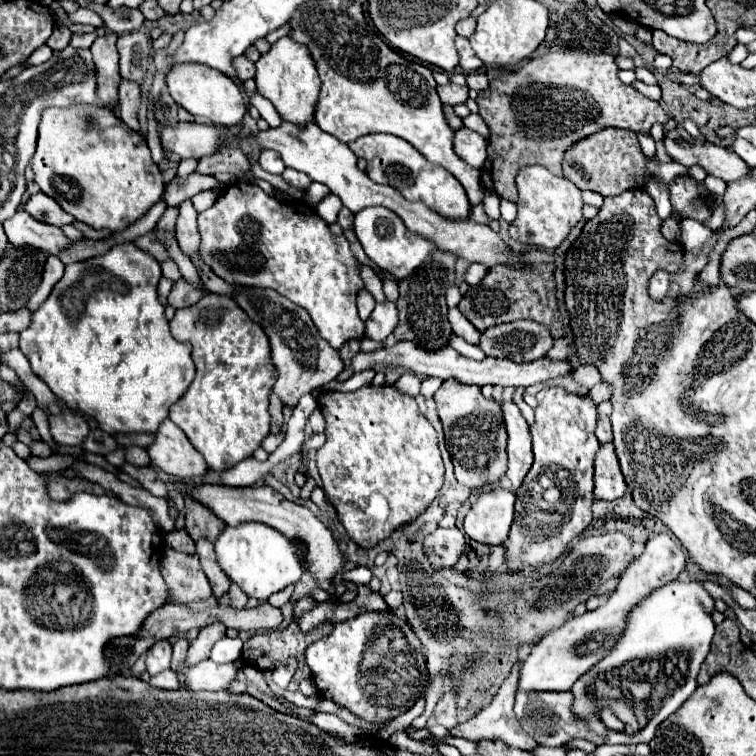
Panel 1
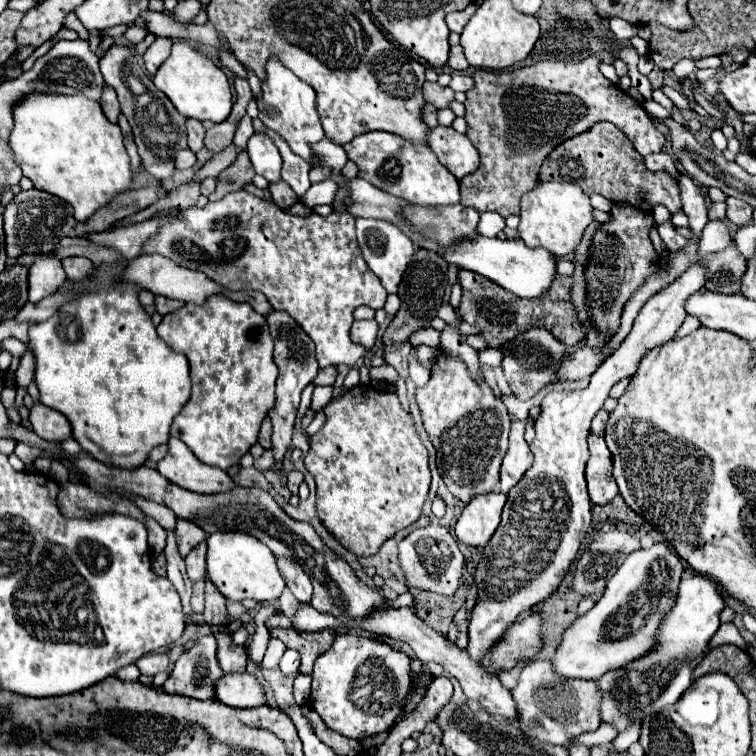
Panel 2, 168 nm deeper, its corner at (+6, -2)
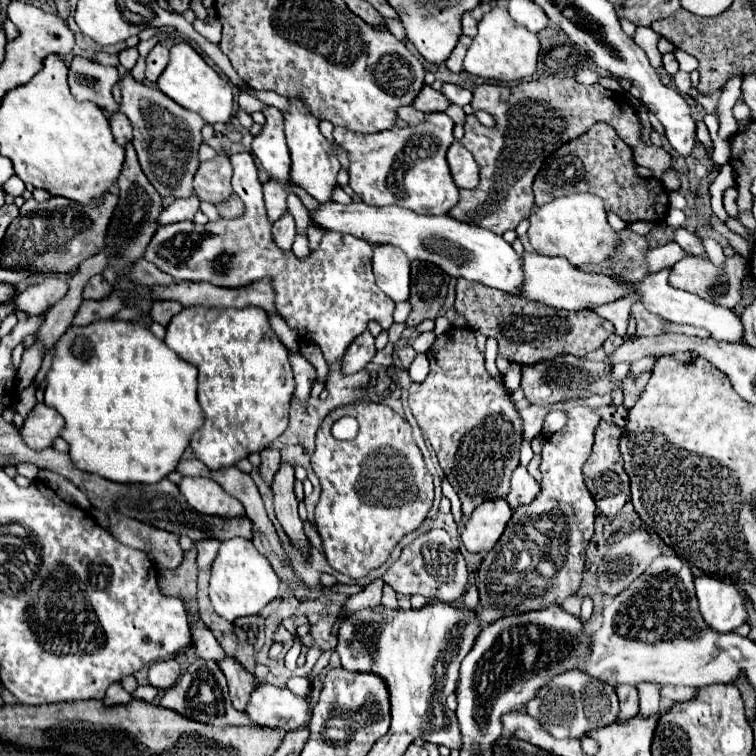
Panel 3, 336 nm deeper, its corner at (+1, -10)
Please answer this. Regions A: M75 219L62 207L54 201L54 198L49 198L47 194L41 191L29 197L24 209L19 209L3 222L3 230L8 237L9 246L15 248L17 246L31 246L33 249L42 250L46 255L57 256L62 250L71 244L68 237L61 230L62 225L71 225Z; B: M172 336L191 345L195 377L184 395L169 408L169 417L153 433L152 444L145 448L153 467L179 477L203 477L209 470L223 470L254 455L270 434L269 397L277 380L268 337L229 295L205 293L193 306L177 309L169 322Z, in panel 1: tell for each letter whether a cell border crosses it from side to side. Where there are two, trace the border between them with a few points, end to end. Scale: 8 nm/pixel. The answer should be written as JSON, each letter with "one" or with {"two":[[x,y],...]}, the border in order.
{"A":{"two":[[22,209],[39,221],[60,227]]},"B":{"two":[[169,416],[169,419],[182,430],[209,469]]}}

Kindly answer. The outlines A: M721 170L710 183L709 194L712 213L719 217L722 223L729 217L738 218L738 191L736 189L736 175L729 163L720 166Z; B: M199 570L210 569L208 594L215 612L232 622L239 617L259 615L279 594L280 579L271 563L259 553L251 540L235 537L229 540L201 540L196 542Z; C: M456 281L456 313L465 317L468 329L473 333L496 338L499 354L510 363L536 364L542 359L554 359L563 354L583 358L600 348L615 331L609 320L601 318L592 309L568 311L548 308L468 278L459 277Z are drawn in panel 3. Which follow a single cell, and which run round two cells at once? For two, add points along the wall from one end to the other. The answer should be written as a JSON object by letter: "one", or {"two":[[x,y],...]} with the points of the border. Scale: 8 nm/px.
{"A":{"two":[[735,187],[729,187],[722,194],[723,209],[728,215]]},"B":{"two":[[221,542],[210,564],[210,569]]},"C":"one"}

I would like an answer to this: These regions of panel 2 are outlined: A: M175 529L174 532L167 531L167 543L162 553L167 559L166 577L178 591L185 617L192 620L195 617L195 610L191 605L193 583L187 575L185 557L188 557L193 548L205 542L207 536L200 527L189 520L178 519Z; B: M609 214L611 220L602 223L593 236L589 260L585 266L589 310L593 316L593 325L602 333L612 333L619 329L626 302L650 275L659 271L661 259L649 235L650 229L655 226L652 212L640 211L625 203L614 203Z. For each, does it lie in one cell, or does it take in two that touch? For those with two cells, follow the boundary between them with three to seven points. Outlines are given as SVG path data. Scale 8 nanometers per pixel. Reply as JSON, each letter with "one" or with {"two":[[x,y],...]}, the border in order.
{"A":{"two":[[175,531],[177,552],[184,559]]},"B":"one"}

